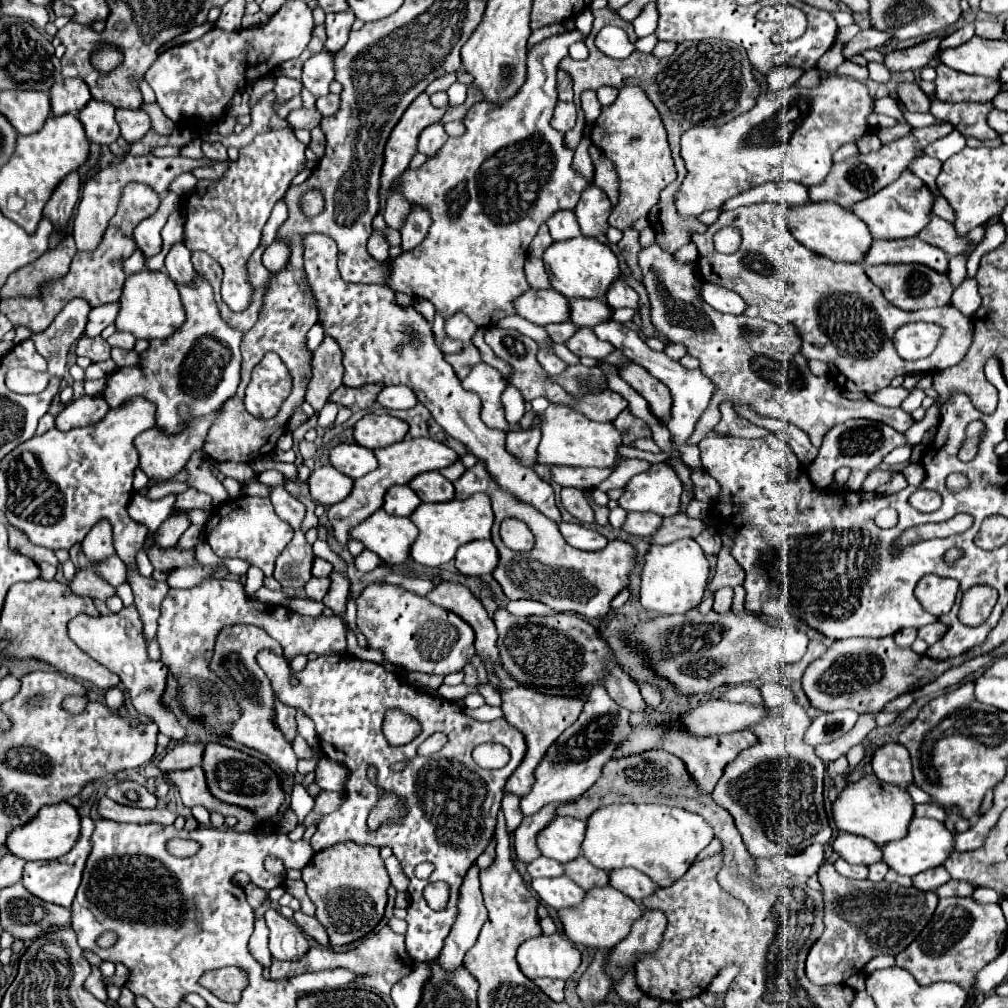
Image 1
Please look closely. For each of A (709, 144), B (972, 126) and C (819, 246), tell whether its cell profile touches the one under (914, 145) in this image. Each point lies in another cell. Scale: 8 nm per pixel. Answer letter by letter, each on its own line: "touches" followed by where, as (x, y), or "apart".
A: touches (824, 177)
B: touches (949, 123)
C: touches (831, 203)

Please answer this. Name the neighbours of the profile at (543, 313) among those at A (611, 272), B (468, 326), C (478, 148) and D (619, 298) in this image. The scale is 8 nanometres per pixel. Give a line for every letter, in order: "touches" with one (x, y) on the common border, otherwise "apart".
A: touches (561, 293)
B: apart
C: touches (517, 298)
D: apart

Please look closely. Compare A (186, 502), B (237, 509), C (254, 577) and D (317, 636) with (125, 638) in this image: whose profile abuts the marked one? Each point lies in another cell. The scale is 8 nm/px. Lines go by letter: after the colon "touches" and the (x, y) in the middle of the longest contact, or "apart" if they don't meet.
A: apart
B: apart
C: apart
D: touches (165, 665)

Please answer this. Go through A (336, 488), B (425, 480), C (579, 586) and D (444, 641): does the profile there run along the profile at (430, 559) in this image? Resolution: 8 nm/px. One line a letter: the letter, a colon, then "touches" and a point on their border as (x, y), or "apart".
A: apart
B: touches (437, 502)
C: touches (490, 504)
D: apart

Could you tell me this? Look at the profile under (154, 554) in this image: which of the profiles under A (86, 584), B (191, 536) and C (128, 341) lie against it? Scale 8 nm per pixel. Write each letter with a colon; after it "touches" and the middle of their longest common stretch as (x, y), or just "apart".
A: apart
B: touches (183, 549)
C: apart

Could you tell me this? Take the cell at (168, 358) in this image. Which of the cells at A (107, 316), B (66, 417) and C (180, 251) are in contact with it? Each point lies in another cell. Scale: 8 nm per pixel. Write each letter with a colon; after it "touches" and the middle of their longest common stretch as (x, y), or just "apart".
A: apart
B: touches (106, 401)
C: touches (188, 282)

